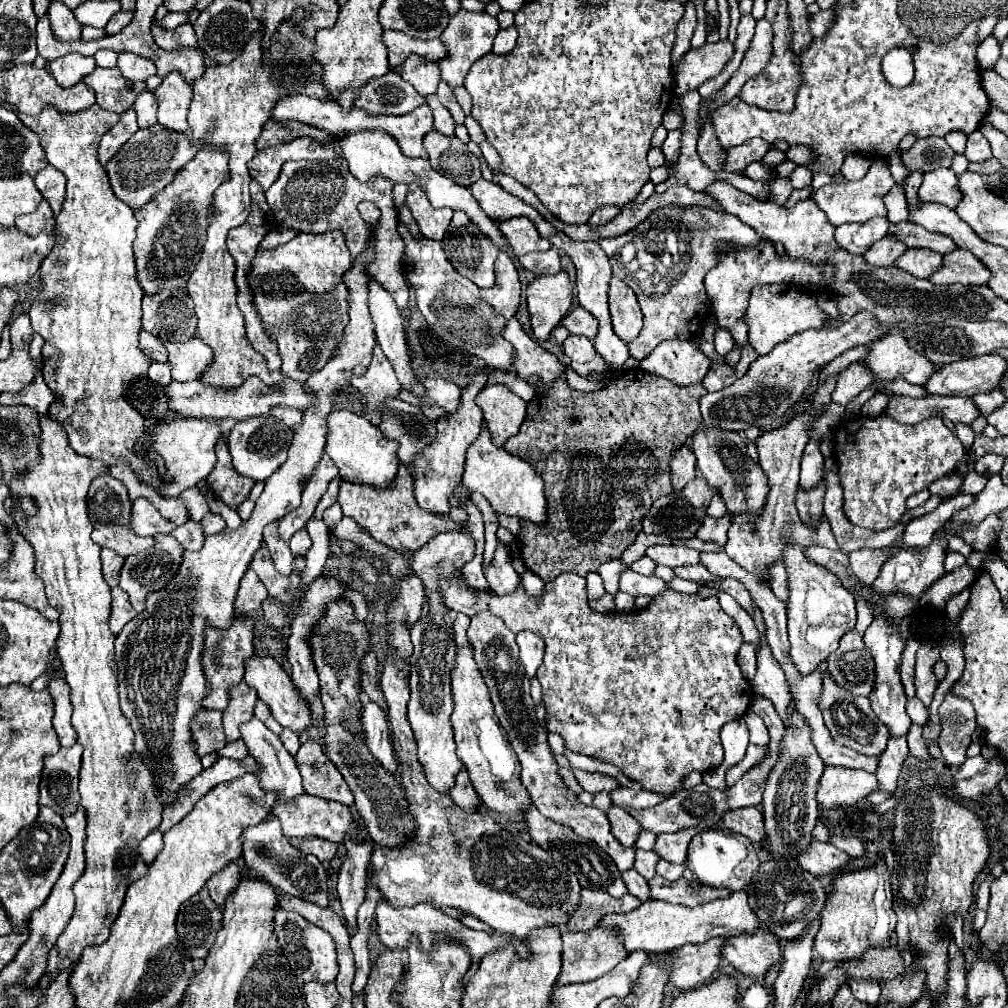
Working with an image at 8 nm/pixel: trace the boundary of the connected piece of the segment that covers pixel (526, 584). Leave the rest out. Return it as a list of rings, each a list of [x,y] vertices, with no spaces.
[[[525,572],[523,576],[521,576],[521,584],[523,584],[523,588],[525,588],[525,592],[529,594],[529,596],[541,596],[541,592],[543,592],[543,580],[537,576],[537,574],[533,574],[533,572]]]

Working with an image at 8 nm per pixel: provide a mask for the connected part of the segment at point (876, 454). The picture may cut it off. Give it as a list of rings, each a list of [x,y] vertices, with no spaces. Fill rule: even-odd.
[[[881,414],[877,418],[859,416],[857,420],[841,424],[835,430],[835,454],[845,492],[845,516],[855,526],[885,530],[899,524],[901,516],[907,512],[905,500],[925,490],[933,480],[955,470],[965,450],[939,416],[907,426]]]

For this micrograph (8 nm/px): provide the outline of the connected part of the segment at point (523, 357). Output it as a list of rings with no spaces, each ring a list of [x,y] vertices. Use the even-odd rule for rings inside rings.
[[[509,318],[501,330],[501,336],[511,342],[515,348],[513,354],[513,368],[521,378],[527,376],[541,376],[543,388],[549,388],[551,382],[565,372],[565,366],[545,348],[541,348],[535,340],[531,340],[521,324],[515,318]]]

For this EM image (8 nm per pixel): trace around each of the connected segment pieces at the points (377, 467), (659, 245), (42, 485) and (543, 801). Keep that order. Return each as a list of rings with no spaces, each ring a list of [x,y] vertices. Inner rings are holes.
[[[335,410],[329,414],[329,436],[325,452],[333,458],[333,462],[339,466],[339,472],[349,482],[369,484],[377,490],[389,488],[391,480],[397,476],[397,468],[401,464],[397,456],[399,444],[395,440],[389,440],[383,436],[383,432],[369,424],[363,416],[357,416],[349,410]]]
[[[677,206],[659,208],[657,212],[653,212],[653,216],[649,216],[649,220],[643,220],[637,228],[633,228],[633,232],[627,232],[625,236],[599,240],[599,246],[605,250],[613,266],[613,276],[625,280],[625,284],[633,288],[645,318],[641,334],[635,340],[627,342],[631,358],[643,360],[663,340],[687,340],[697,336],[697,330],[701,330],[707,320],[693,320],[693,318],[705,316],[709,308],[707,292],[703,290],[703,278],[717,264],[715,254],[717,244],[729,242],[737,246],[753,246],[761,240],[763,238],[759,238],[751,226],[743,224],[733,214],[713,212],[711,208],[677,208]],[[695,212],[701,214],[699,220],[693,218]],[[709,230],[713,234],[705,236],[705,232]],[[625,244],[633,244],[635,248],[633,260],[637,264],[627,266],[633,260],[619,256]]]
[[[41,416],[41,462],[35,464],[27,474],[25,480],[13,482],[9,488],[11,492],[17,492],[21,496],[31,496],[39,512],[33,518],[27,518],[25,512],[15,510],[13,520],[19,526],[19,532],[31,542],[37,566],[35,572],[41,576],[45,584],[45,592],[49,598],[49,604],[61,612],[59,626],[61,634],[57,638],[57,654],[61,658],[63,670],[65,670],[65,682],[71,686],[71,702],[73,702],[73,728],[77,732],[77,742],[83,746],[83,760],[81,760],[81,772],[79,772],[79,806],[85,810],[87,816],[87,840],[85,840],[85,854],[87,854],[87,868],[79,882],[75,882],[73,892],[77,896],[75,912],[49,950],[49,964],[47,972],[39,982],[45,982],[53,976],[57,976],[61,970],[69,968],[73,962],[79,960],[83,948],[93,944],[103,944],[105,938],[109,938],[109,926],[117,918],[117,912],[123,904],[125,892],[129,884],[147,872],[147,864],[141,860],[137,852],[137,844],[161,824],[161,812],[163,802],[157,798],[157,786],[153,784],[149,768],[145,768],[145,762],[141,756],[135,754],[133,748],[133,728],[129,720],[125,720],[119,696],[117,696],[117,664],[115,664],[115,652],[113,652],[113,640],[115,634],[109,630],[109,614],[111,614],[111,588],[107,586],[103,572],[101,572],[101,546],[91,540],[93,522],[87,514],[87,492],[91,486],[91,480],[97,474],[103,474],[103,464],[89,460],[85,456],[79,456],[69,448],[65,430],[61,430],[61,424]]]
[[[479,612],[471,618],[467,638],[469,644],[473,646],[473,658],[485,678],[485,684],[489,686],[491,702],[495,706],[499,722],[507,730],[509,744],[521,762],[521,782],[529,790],[533,804],[539,808],[543,816],[573,828],[577,836],[593,840],[597,846],[601,846],[613,858],[613,862],[621,872],[633,868],[635,848],[621,848],[621,844],[613,838],[609,830],[609,820],[605,812],[577,802],[577,796],[563,786],[557,774],[557,762],[549,752],[547,730],[535,718],[535,704],[529,694],[529,676],[525,676],[525,668],[521,668],[515,634],[503,624],[503,620],[499,620],[491,612]]]

